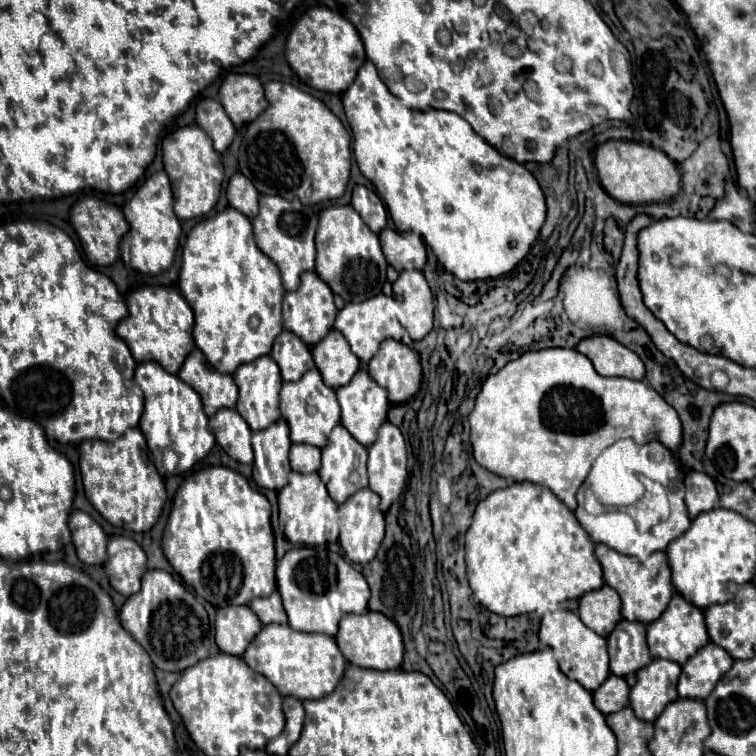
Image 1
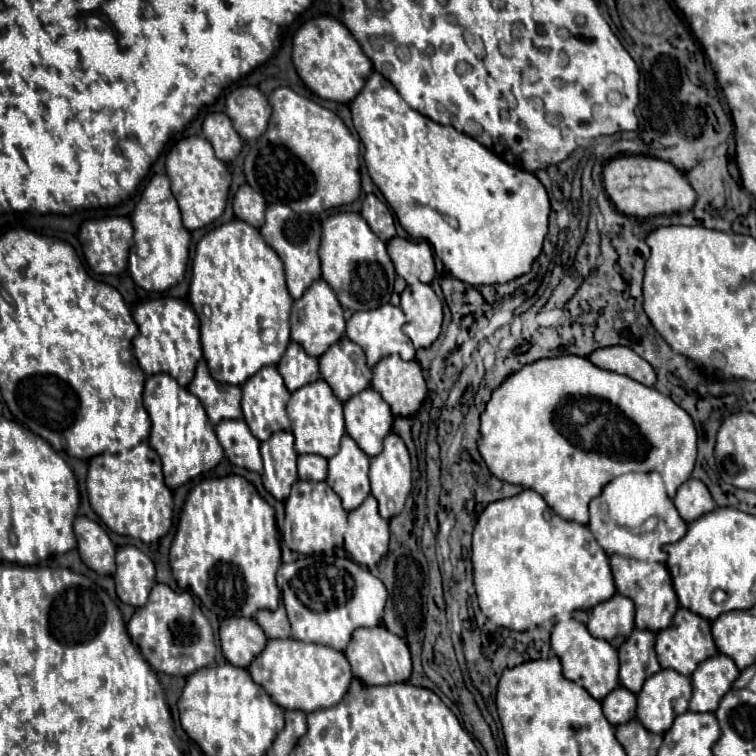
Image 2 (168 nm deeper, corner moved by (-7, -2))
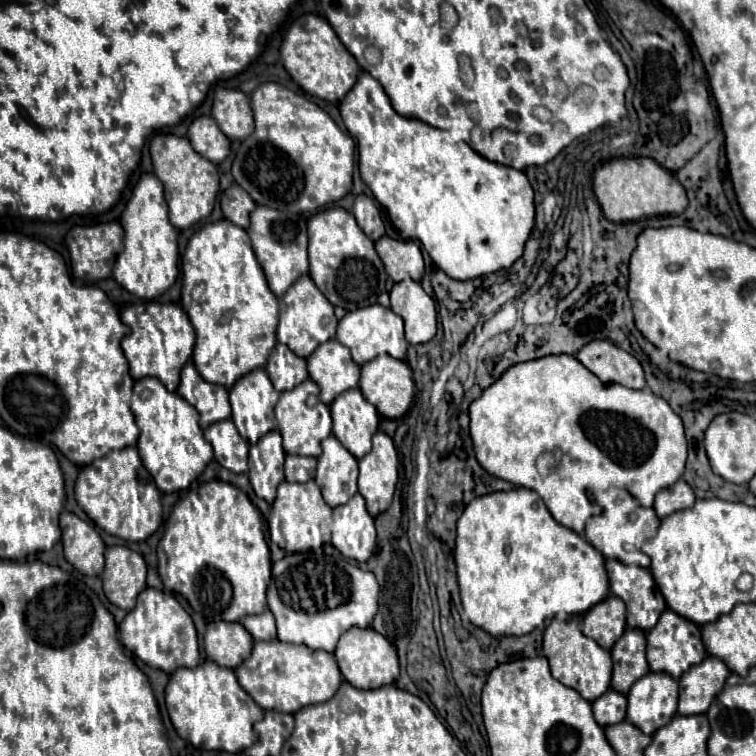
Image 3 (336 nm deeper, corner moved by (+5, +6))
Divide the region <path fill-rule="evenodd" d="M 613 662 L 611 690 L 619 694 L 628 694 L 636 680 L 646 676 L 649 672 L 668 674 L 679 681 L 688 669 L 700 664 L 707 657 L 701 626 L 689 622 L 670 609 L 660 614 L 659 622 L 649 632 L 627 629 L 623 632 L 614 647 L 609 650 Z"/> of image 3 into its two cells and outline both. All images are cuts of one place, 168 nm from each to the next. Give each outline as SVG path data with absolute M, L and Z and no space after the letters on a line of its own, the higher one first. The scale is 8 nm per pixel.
M670 609L664 610L664 613L660 614L659 622L645 634L646 658L651 672L668 674L674 680L679 681L688 669L700 664L707 657L701 636L701 626L695 622L689 622L687 618L682 618Z
M627 629L609 650L613 662L611 690L628 694L636 680L649 674L646 658L646 634L642 630Z

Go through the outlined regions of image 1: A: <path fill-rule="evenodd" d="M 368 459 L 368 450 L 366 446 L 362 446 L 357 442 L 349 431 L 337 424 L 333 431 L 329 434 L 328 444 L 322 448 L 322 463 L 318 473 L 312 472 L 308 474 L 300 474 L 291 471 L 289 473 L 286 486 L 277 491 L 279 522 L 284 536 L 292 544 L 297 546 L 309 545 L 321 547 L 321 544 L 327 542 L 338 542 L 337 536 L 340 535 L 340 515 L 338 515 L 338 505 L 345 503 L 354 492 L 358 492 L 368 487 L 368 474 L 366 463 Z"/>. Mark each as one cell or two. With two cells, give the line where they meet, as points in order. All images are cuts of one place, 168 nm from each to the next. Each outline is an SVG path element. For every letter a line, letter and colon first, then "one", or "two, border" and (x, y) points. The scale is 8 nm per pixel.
A: two, border (318, 472), (318, 476), (328, 493), (338, 504)

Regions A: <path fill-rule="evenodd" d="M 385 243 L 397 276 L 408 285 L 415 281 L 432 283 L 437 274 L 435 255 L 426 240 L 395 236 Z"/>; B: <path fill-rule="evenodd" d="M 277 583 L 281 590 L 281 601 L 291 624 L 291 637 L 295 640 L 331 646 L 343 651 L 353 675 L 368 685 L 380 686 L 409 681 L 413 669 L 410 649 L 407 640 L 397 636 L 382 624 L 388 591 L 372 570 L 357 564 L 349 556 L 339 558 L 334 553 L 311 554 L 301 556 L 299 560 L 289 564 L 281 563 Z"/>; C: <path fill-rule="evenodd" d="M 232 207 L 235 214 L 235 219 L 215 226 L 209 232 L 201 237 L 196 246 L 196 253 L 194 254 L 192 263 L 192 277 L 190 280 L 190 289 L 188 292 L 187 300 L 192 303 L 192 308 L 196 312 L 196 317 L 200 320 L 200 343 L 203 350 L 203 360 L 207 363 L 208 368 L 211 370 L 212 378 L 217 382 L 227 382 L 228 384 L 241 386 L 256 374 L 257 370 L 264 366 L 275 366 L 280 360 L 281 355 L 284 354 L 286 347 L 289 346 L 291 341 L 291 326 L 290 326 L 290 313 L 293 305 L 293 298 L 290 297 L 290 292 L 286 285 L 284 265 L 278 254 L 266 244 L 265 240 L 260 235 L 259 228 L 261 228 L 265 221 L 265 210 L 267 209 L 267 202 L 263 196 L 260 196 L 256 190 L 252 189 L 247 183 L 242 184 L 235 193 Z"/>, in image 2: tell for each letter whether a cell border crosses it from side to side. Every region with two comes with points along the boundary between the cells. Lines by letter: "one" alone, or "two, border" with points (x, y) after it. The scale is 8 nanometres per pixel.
A: one
B: two, border (381, 623), (369, 627), (358, 627), (351, 634), (343, 651)
C: two, border (235, 218), (243, 219), (258, 229)

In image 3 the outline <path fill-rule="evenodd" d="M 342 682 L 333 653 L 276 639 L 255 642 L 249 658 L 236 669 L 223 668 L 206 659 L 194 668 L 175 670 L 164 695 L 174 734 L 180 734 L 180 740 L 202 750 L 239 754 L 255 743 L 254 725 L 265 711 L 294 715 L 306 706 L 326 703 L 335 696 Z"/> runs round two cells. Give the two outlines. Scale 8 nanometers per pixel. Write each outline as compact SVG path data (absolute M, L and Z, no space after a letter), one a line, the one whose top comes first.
M255 642L248 659L234 669L238 683L262 710L276 710L294 715L313 704L330 701L343 682L333 653L312 650L302 644Z
M206 659L194 668L175 670L164 695L174 734L180 734L178 738L194 748L239 754L255 743L254 725L260 722L265 711L240 686L234 669L217 666Z

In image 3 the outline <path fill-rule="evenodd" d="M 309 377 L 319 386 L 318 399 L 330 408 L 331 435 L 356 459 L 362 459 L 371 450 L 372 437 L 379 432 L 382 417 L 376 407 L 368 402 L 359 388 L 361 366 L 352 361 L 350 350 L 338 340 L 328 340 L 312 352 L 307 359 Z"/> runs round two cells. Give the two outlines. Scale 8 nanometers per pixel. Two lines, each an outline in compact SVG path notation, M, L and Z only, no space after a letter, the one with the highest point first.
M328 340L307 359L309 377L319 386L318 399L331 406L336 397L359 387L361 366L352 361L350 350L338 340Z
M360 388L346 390L332 402L331 435L356 459L371 450L372 437L379 432L382 417L376 407L362 395Z

